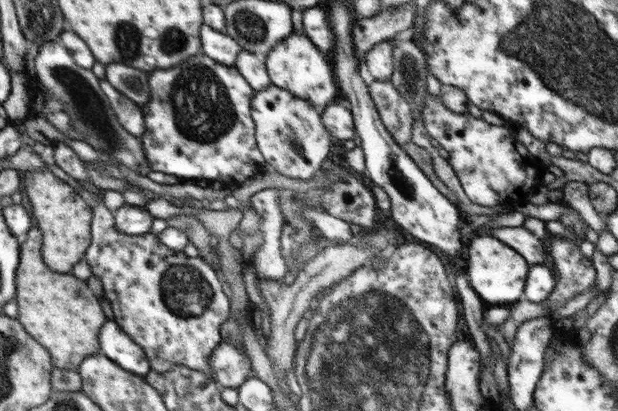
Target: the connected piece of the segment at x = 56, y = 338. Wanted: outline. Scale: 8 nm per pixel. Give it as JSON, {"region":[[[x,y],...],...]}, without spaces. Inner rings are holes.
{"region":[[[30,229],[20,245],[20,267],[16,271],[18,320],[28,327],[28,335],[36,335],[36,341],[46,347],[55,368],[78,371],[82,359],[100,351],[98,333],[108,319],[87,281],[80,281],[71,273],[58,275],[48,269],[40,255],[42,238],[38,229]]]}

